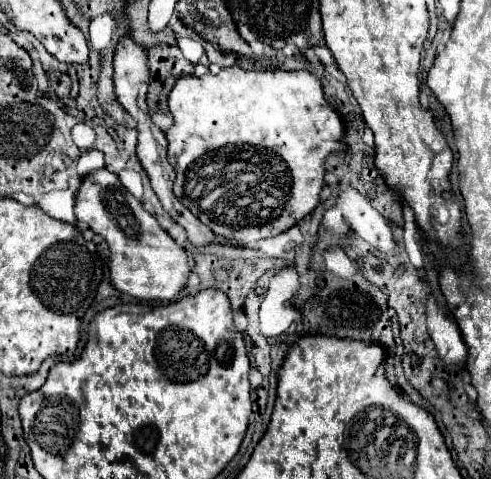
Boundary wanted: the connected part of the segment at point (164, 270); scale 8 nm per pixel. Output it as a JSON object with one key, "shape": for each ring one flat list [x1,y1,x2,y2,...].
{"shape":[[101,168,81,180,75,216,109,244,109,276,119,292,147,302,177,300,177,294,185,288,187,274,191,272,187,266,187,252,171,240,171,236,157,224,155,216,141,208,141,202,119,184,119,178,113,172]]}

